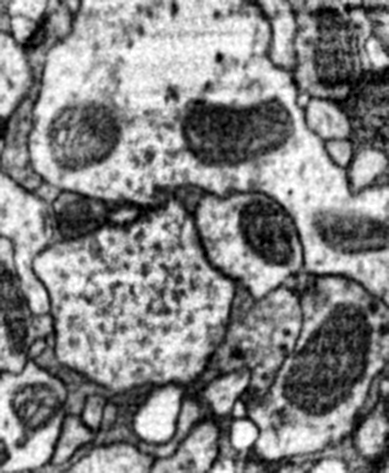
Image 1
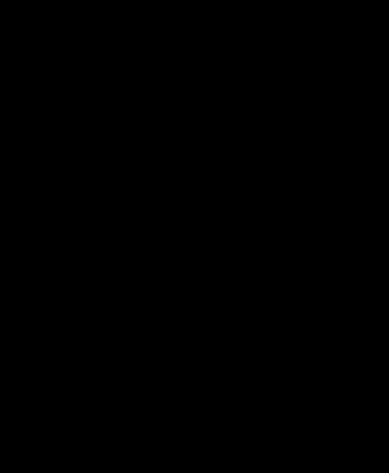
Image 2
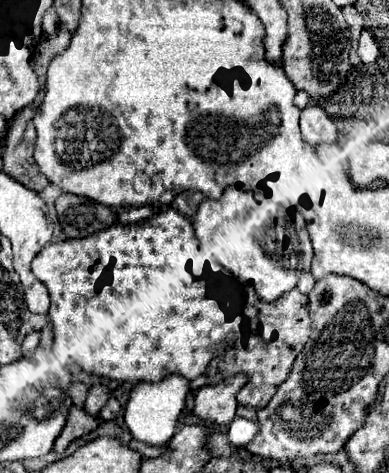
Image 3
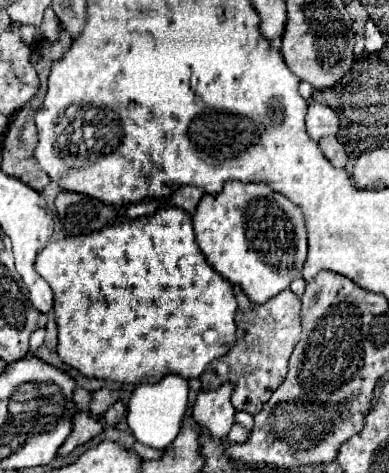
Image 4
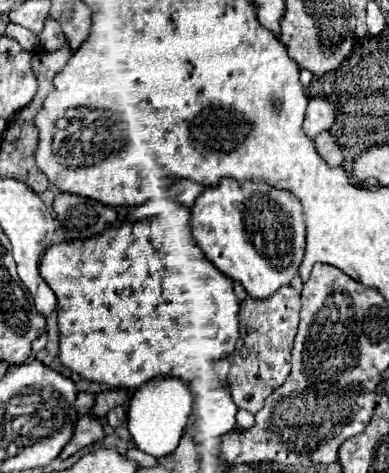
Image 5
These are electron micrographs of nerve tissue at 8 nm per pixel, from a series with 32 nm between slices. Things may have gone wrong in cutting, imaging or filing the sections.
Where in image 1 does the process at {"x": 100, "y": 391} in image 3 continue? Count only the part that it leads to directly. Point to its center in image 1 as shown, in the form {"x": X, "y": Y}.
{"x": 92, "y": 415}

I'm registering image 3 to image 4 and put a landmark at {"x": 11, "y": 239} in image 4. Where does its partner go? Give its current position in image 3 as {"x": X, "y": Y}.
{"x": 11, "y": 240}

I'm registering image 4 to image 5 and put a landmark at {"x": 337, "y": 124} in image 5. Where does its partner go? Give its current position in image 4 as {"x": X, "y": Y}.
{"x": 339, "y": 129}

